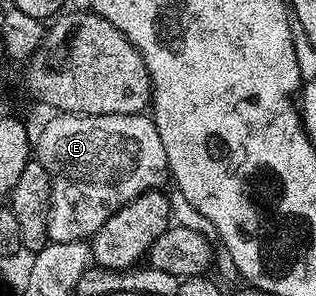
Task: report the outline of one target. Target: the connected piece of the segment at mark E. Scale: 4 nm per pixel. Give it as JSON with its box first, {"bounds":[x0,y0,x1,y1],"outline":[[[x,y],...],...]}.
{"bounds":[35,114,170,243],"outline":[[[54,114],[54,119],[35,139],[35,159],[49,174],[49,238],[54,243],[88,240],[116,211],[135,197],[164,188],[170,178],[167,153],[159,141],[157,127],[148,114],[140,115],[67,115]]]}

